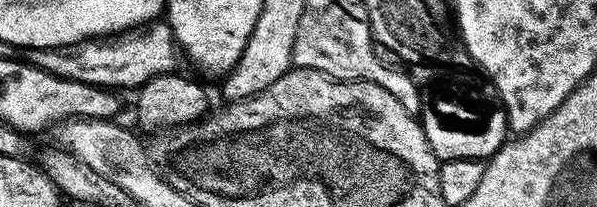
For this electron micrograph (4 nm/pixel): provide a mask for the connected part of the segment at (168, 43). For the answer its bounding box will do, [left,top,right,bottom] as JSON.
[22,21,178,89]

